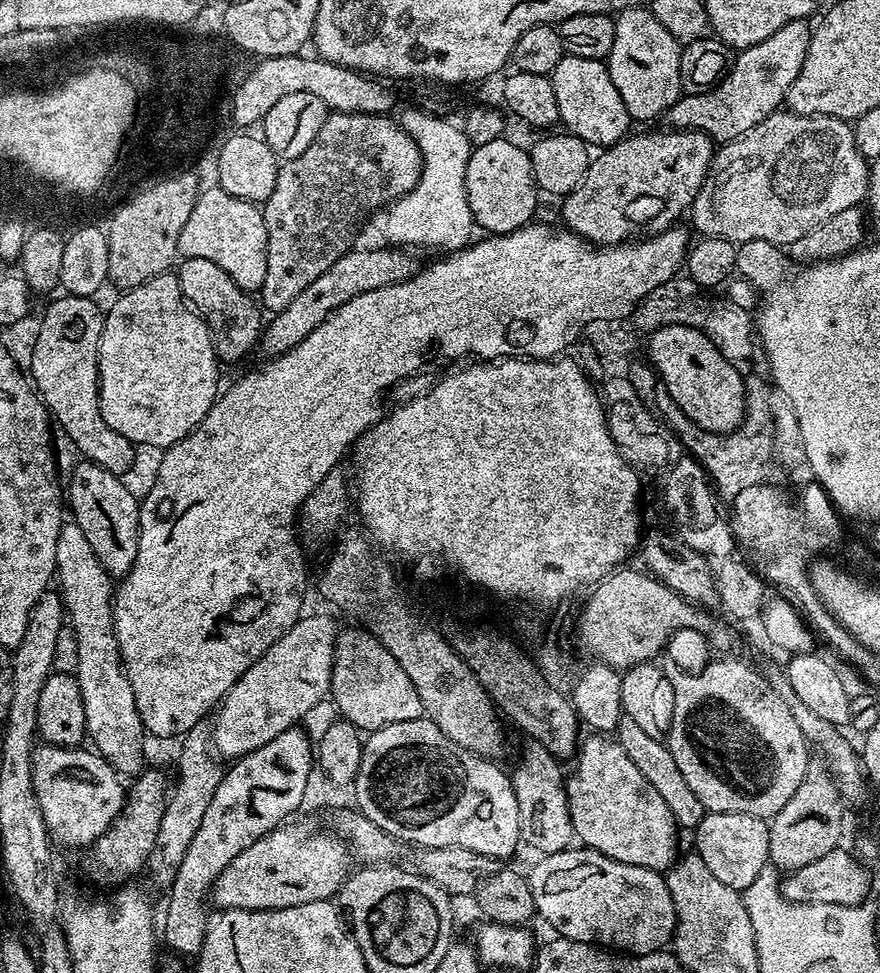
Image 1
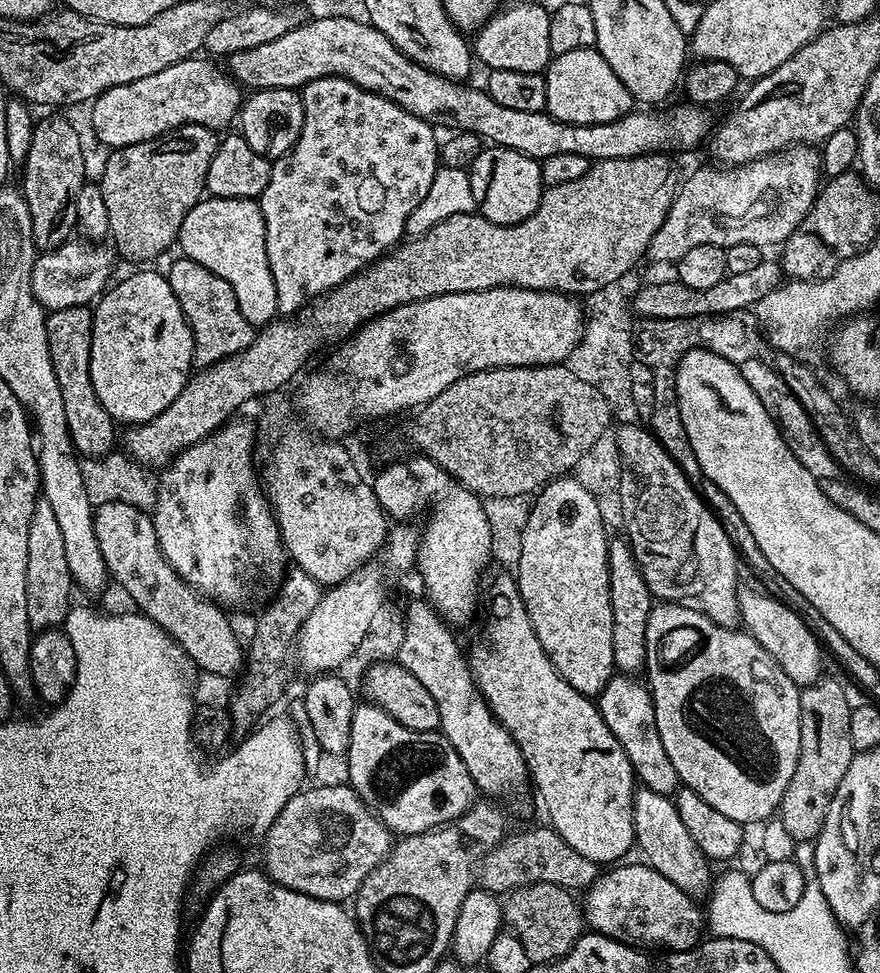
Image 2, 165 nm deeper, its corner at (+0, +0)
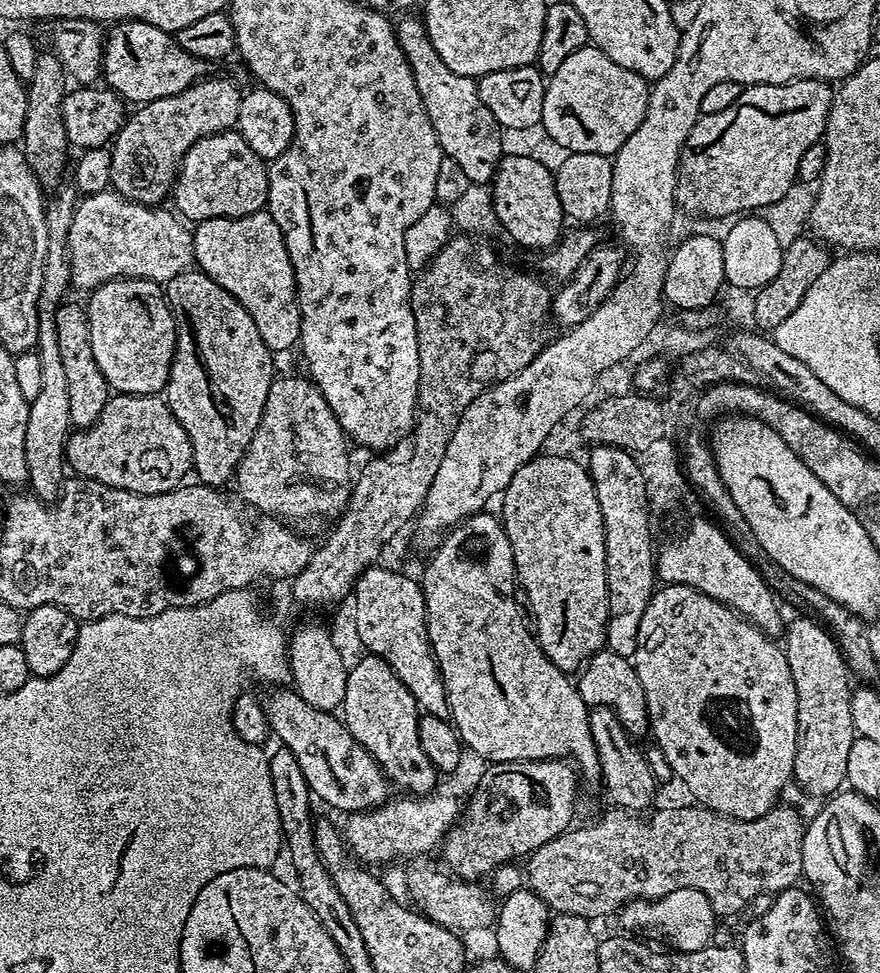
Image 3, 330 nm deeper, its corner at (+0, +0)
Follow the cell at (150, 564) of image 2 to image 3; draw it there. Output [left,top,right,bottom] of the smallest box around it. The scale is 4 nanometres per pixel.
[263,688,389,814]

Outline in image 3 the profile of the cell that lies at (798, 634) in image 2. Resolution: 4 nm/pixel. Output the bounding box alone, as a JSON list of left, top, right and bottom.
[656,520,786,637]

